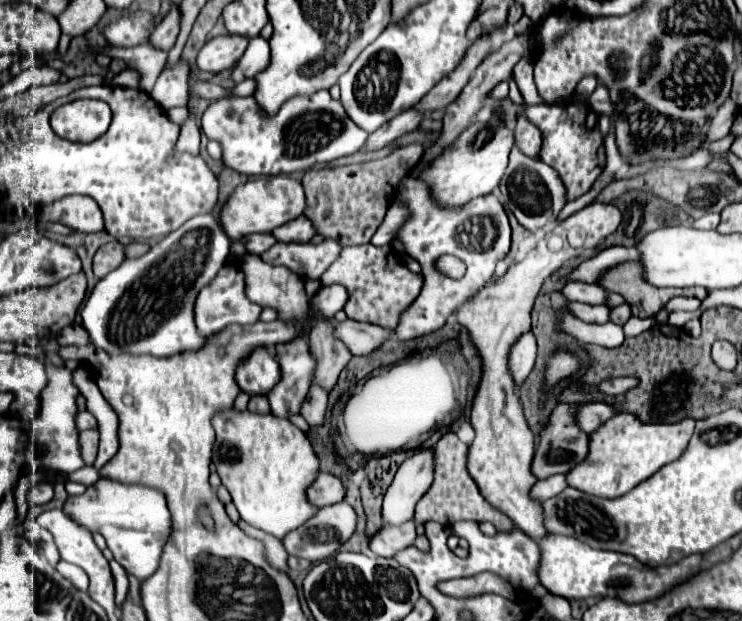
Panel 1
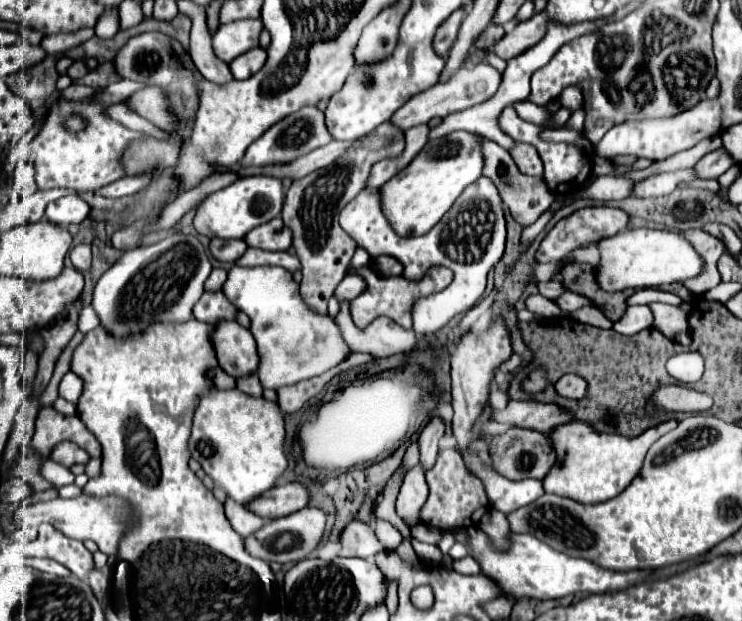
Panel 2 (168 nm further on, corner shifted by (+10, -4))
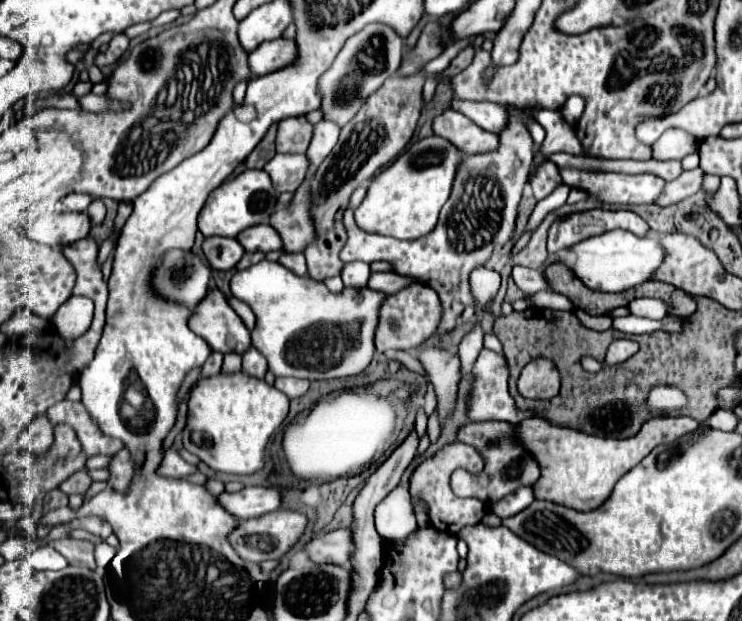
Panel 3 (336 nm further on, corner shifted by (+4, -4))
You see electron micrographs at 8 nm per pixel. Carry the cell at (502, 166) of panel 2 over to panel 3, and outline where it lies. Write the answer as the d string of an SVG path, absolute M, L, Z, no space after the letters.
M452 108L438 114L434 118L432 128L434 128L436 136L446 138L460 152L464 152L468 156L478 154L478 152L488 152L498 146L498 134L482 130L470 118L466 118L462 112L456 112Z

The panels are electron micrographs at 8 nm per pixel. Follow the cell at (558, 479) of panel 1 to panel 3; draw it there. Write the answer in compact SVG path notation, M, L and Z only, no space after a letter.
M526 486L526 488L518 488L518 492L512 492L510 496L498 500L492 506L492 512L500 518L510 518L510 516L522 512L524 508L528 508L532 502L534 502L534 492L530 486Z

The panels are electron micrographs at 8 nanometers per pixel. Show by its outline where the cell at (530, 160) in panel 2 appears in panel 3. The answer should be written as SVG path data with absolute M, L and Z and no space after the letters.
M544 162L536 168L534 178L530 180L532 192L536 200L544 200L556 186L562 184L562 176L560 176L560 168L554 162Z

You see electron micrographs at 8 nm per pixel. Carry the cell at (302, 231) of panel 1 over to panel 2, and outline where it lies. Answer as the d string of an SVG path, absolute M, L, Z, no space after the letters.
M276 218L248 232L244 240L248 246L260 248L260 250L288 250L292 246L292 232L282 222L282 218Z

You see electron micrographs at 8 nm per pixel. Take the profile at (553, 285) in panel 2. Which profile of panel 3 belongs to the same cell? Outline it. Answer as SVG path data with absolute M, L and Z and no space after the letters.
M514 266L512 270L512 278L516 282L516 286L526 292L526 294L536 294L540 290L548 290L546 288L546 278L542 276L542 272L532 270L532 268L524 268L524 266Z

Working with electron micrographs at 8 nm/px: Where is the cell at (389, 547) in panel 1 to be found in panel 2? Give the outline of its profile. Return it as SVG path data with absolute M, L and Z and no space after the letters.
M354 520L346 526L342 532L342 552L340 556L352 556L352 558L366 558L372 560L378 552L386 550L382 542L376 536L376 530L372 524L364 524L360 520Z

